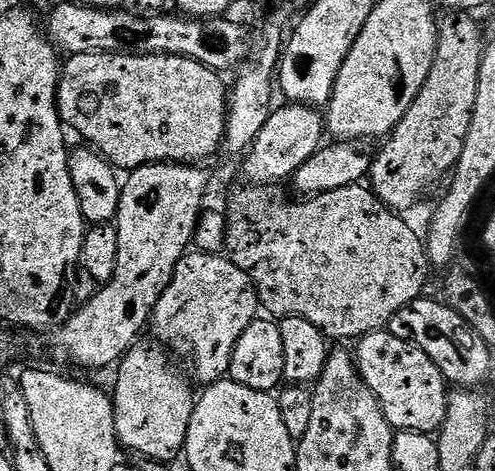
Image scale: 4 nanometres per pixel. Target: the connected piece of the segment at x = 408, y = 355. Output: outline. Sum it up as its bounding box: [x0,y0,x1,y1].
[355,330,451,433]

